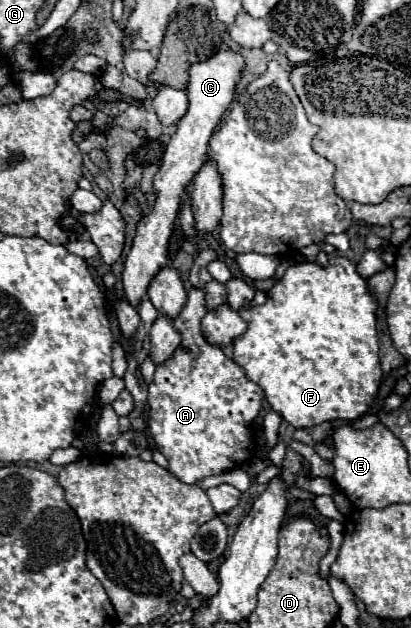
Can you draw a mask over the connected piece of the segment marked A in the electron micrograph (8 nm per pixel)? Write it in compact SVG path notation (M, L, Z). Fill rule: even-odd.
M188 289L188 303L174 319L174 327L182 335L182 343L172 353L172 357L156 365L154 381L148 389L148 433L156 449L166 457L168 471L182 483L198 483L204 477L224 473L228 469L240 467L256 457L256 445L252 437L252 421L260 413L262 389L250 381L240 365L224 355L218 345L206 341L202 333L202 317L208 313L202 289Z

